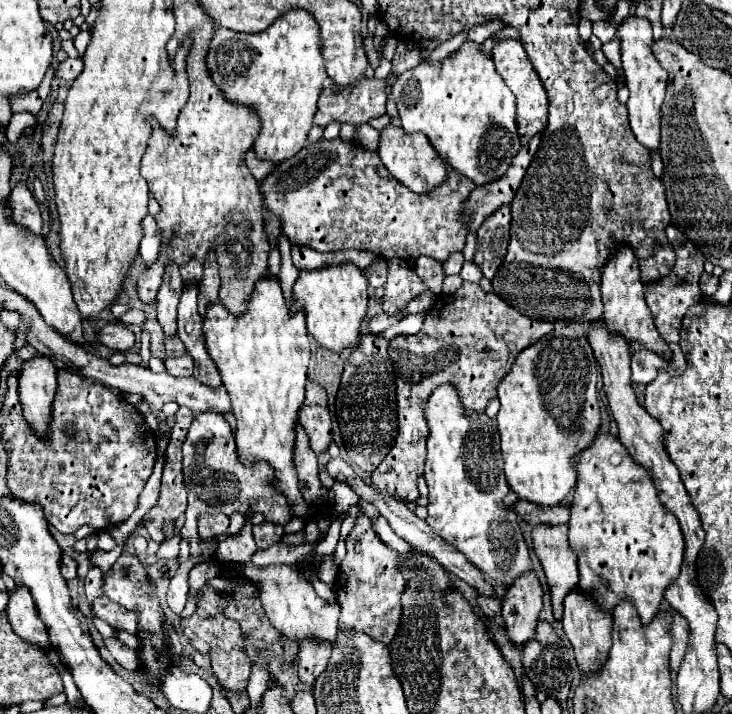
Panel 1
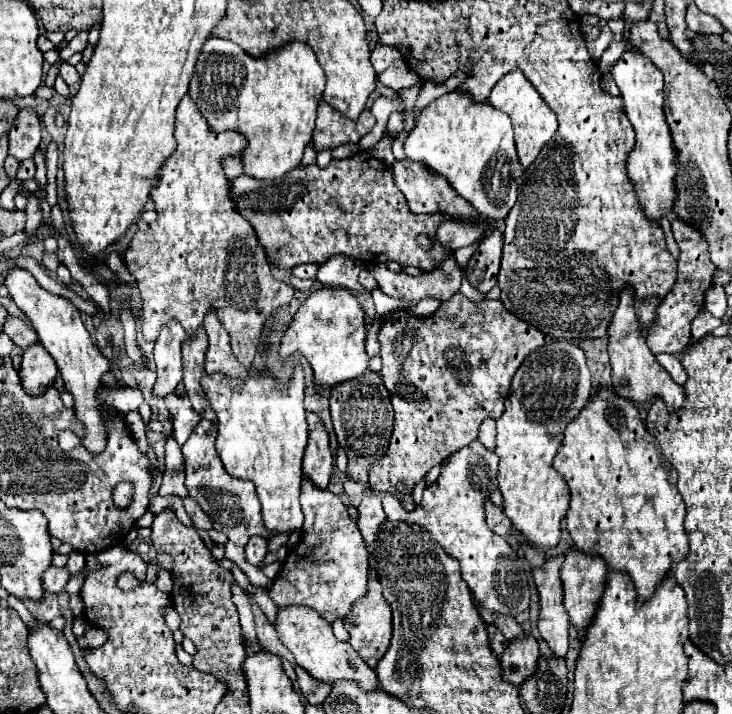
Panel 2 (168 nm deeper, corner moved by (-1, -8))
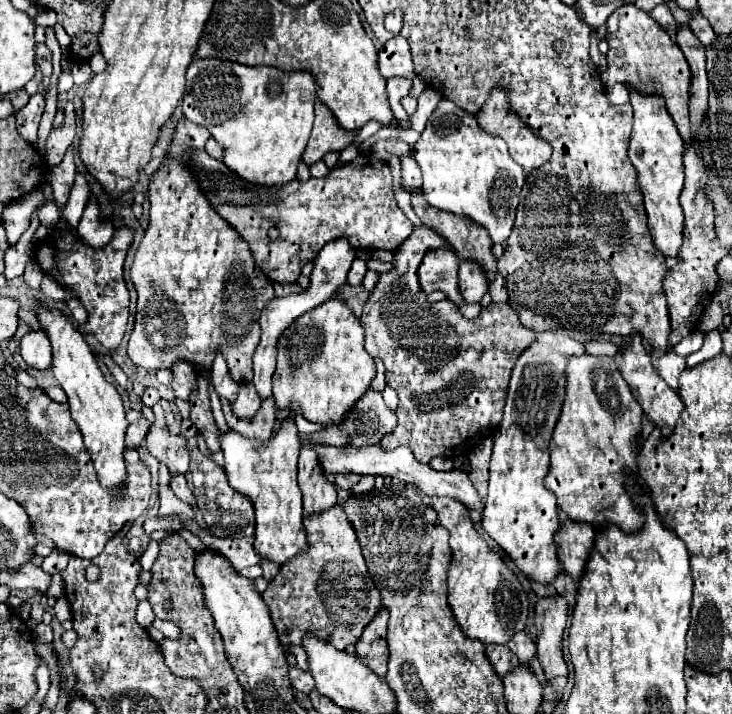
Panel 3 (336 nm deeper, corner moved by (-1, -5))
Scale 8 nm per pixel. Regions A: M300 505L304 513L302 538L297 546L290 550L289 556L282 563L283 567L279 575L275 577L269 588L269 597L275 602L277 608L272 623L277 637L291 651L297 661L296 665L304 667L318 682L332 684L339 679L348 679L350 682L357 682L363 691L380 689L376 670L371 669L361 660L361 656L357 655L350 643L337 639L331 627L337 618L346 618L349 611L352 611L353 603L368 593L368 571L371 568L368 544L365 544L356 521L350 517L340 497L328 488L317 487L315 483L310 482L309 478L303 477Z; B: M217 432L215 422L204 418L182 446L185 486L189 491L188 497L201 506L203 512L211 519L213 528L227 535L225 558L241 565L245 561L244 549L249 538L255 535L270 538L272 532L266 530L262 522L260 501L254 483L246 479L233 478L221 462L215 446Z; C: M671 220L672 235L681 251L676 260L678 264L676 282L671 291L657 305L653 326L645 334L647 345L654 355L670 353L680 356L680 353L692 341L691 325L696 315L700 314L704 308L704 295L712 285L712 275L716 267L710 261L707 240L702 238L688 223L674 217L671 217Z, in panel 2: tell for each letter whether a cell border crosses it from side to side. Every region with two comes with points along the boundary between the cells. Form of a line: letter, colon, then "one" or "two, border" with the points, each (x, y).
A: two, border (276, 607), (305, 604), (311, 606), (332, 623)
B: one
C: one

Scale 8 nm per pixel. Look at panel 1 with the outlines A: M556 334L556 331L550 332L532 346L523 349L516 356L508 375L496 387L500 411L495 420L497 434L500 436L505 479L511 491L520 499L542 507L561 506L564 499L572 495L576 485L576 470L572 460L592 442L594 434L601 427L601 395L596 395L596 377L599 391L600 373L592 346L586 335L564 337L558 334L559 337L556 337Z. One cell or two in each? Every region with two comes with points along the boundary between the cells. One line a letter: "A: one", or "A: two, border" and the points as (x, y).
A: one

